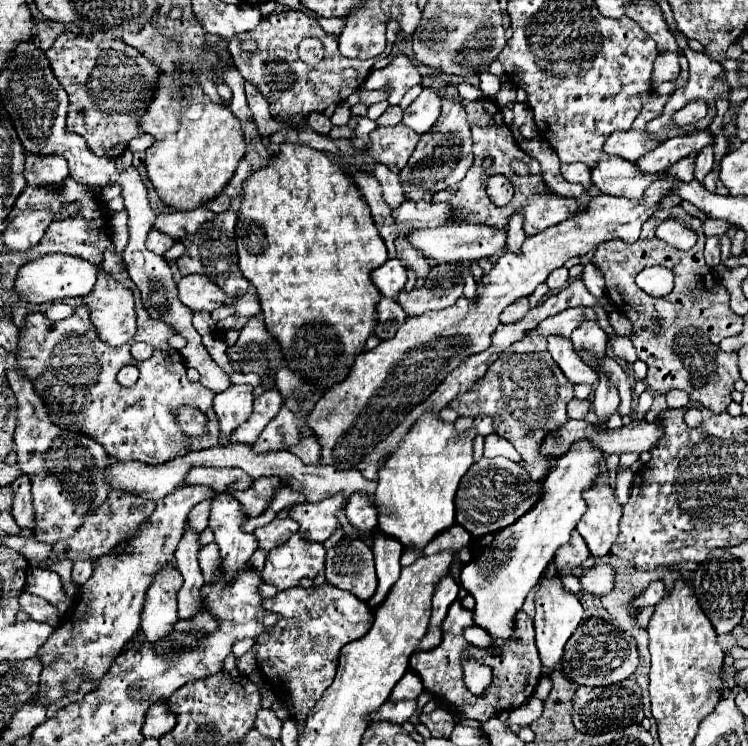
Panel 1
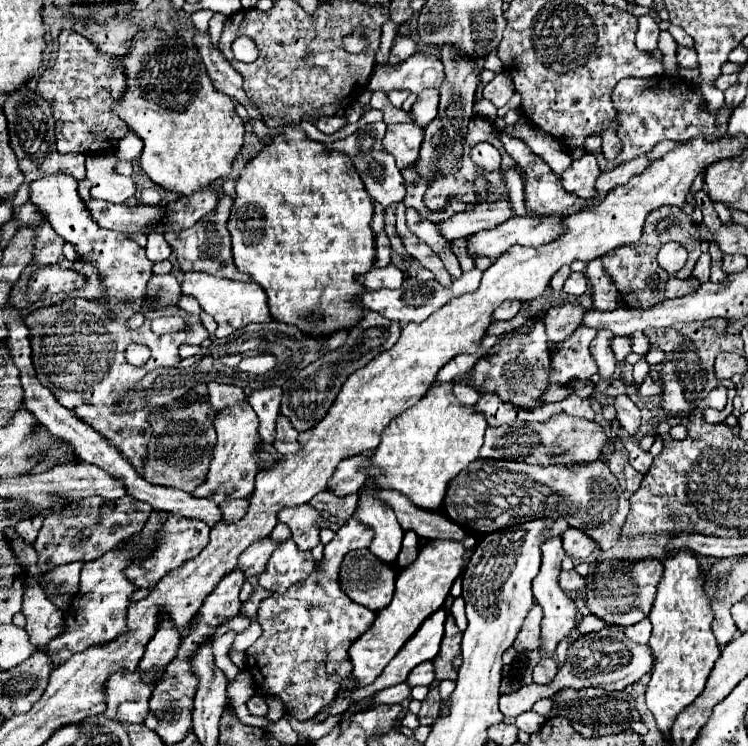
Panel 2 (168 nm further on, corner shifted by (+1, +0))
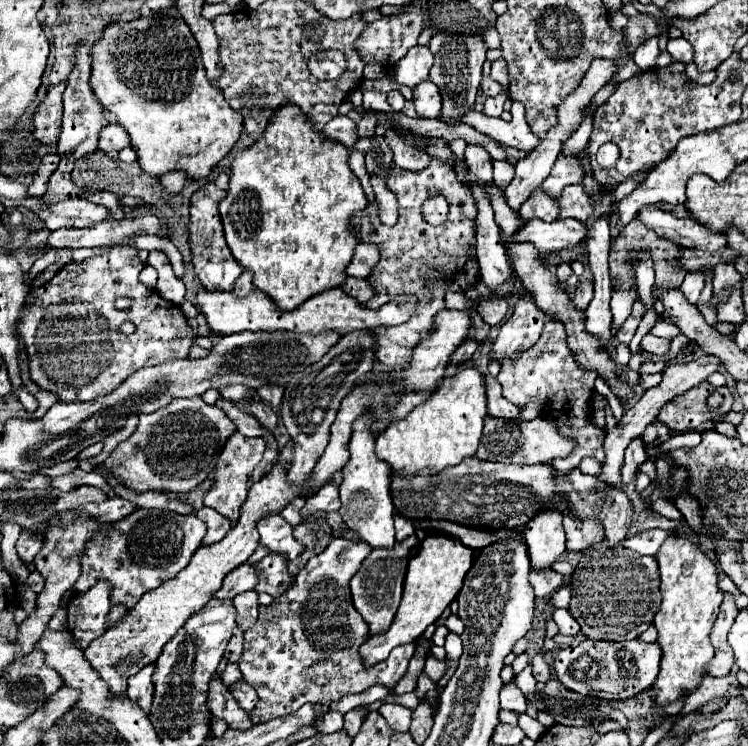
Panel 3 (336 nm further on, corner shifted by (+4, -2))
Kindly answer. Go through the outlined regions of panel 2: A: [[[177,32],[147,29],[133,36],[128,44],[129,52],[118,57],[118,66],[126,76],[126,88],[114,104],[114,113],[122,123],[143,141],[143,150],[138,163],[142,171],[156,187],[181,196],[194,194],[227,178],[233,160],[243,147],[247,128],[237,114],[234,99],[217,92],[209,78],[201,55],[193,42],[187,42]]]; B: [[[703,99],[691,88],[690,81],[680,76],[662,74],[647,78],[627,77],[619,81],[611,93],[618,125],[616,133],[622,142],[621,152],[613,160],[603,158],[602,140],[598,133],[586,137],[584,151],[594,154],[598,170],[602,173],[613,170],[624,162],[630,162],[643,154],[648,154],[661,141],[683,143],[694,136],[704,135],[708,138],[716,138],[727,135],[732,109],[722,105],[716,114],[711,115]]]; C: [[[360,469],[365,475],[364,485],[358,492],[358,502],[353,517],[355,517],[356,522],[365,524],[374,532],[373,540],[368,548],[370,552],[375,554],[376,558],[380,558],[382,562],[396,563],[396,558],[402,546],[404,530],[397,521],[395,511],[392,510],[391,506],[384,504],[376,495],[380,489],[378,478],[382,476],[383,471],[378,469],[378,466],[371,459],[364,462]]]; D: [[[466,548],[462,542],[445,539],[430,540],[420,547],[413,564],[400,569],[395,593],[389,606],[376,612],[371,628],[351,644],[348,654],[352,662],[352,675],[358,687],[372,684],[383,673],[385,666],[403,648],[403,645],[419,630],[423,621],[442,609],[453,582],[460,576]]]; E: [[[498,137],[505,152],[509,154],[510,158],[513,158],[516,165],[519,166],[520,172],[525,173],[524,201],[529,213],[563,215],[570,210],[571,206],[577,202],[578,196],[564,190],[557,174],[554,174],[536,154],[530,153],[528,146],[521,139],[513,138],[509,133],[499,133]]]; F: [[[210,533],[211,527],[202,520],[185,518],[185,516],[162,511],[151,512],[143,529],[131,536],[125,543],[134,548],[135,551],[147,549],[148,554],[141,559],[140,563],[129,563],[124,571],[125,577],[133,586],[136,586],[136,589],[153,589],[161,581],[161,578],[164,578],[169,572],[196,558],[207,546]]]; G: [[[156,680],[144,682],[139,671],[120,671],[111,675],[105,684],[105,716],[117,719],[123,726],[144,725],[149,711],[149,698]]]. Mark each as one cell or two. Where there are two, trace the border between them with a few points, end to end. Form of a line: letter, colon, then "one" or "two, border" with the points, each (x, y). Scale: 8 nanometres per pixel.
A: one
B: one
C: one
D: one
E: one
F: one
G: one

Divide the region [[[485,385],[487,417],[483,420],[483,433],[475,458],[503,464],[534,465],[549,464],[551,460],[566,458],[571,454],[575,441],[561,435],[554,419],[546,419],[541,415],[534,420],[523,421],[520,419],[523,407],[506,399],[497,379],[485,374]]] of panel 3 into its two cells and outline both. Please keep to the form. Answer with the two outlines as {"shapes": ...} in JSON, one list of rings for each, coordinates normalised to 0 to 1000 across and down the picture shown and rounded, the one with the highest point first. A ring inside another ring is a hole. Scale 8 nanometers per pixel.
{"shapes":[[[[648,501],[651,558],[675,560],[678,563],[695,562],[699,546],[682,540],[671,528],[671,520],[664,508]]],[[[727,556],[705,564],[697,562],[678,563],[675,560],[651,558],[646,563],[646,580],[635,614],[672,622],[734,622],[737,617],[757,614],[767,601],[769,591],[750,583],[742,563],[730,562]]]]}

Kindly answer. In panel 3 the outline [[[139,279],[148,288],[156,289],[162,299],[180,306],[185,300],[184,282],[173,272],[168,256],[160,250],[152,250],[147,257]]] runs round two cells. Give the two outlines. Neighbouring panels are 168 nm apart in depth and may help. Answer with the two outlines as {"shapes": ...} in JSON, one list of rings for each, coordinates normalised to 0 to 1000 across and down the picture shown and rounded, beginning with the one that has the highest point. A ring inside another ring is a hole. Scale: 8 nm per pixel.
{"shapes":[[[[203,335],[197,345],[197,355],[210,363],[209,390],[217,401],[241,410],[247,402],[249,386],[246,378],[231,365],[225,343],[214,335]]],[[[194,354],[190,366],[186,367],[186,374],[198,386],[207,387],[210,379],[210,363],[201,355]]]]}

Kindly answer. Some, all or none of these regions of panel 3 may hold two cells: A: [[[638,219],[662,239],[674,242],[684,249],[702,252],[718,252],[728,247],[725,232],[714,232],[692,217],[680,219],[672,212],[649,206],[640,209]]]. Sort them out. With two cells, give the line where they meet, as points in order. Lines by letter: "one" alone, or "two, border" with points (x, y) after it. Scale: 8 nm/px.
A: one

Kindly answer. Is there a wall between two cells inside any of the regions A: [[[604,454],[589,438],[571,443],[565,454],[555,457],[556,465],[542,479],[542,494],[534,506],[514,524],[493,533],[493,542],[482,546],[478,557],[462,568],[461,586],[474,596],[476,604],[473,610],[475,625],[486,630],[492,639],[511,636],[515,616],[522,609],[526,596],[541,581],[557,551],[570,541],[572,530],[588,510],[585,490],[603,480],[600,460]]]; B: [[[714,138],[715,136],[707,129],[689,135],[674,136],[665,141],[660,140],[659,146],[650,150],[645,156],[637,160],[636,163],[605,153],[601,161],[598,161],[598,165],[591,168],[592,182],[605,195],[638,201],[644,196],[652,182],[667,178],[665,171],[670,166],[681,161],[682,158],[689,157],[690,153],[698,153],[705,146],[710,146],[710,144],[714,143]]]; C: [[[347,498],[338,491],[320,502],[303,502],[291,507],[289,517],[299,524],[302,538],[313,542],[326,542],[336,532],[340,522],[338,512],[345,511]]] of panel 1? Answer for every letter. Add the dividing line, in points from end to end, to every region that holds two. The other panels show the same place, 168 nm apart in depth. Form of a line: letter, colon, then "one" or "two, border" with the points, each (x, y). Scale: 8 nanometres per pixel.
A: one
B: two, border (636, 163), (644, 171), (664, 172)
C: one

